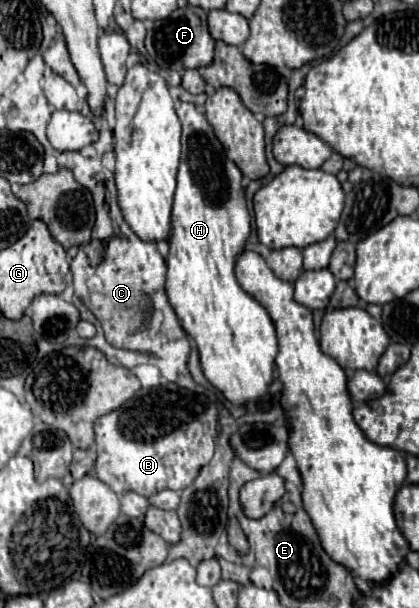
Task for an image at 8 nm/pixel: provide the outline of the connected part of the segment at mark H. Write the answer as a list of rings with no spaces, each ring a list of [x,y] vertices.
[[[178,103],[176,113],[182,123],[182,157],[178,169],[178,187],[172,207],[170,251],[166,255],[166,295],[182,329],[196,341],[200,363],[206,379],[218,387],[230,403],[244,405],[248,401],[262,403],[268,399],[268,387],[274,377],[274,357],[278,353],[276,331],[266,309],[248,295],[234,277],[238,255],[246,249],[250,237],[250,213],[246,207],[242,173],[224,153],[222,143],[216,139],[204,113],[194,103]]]

